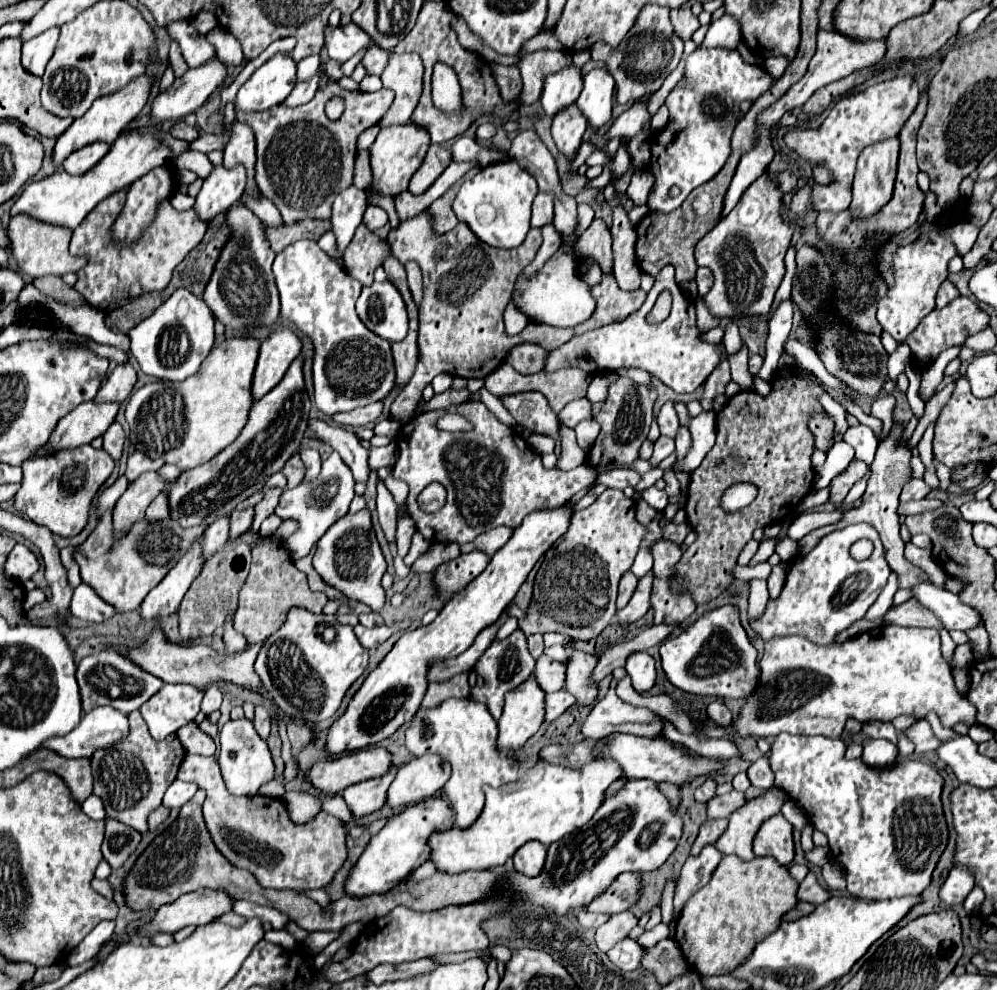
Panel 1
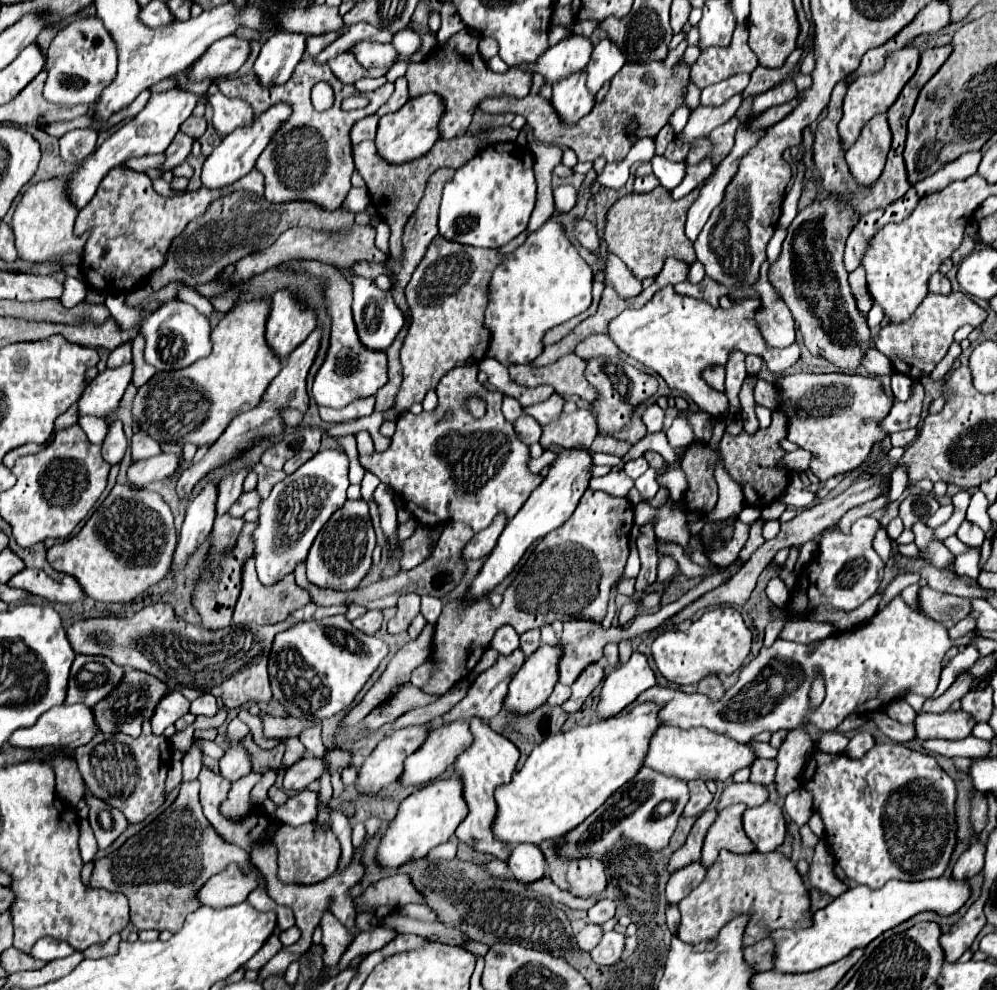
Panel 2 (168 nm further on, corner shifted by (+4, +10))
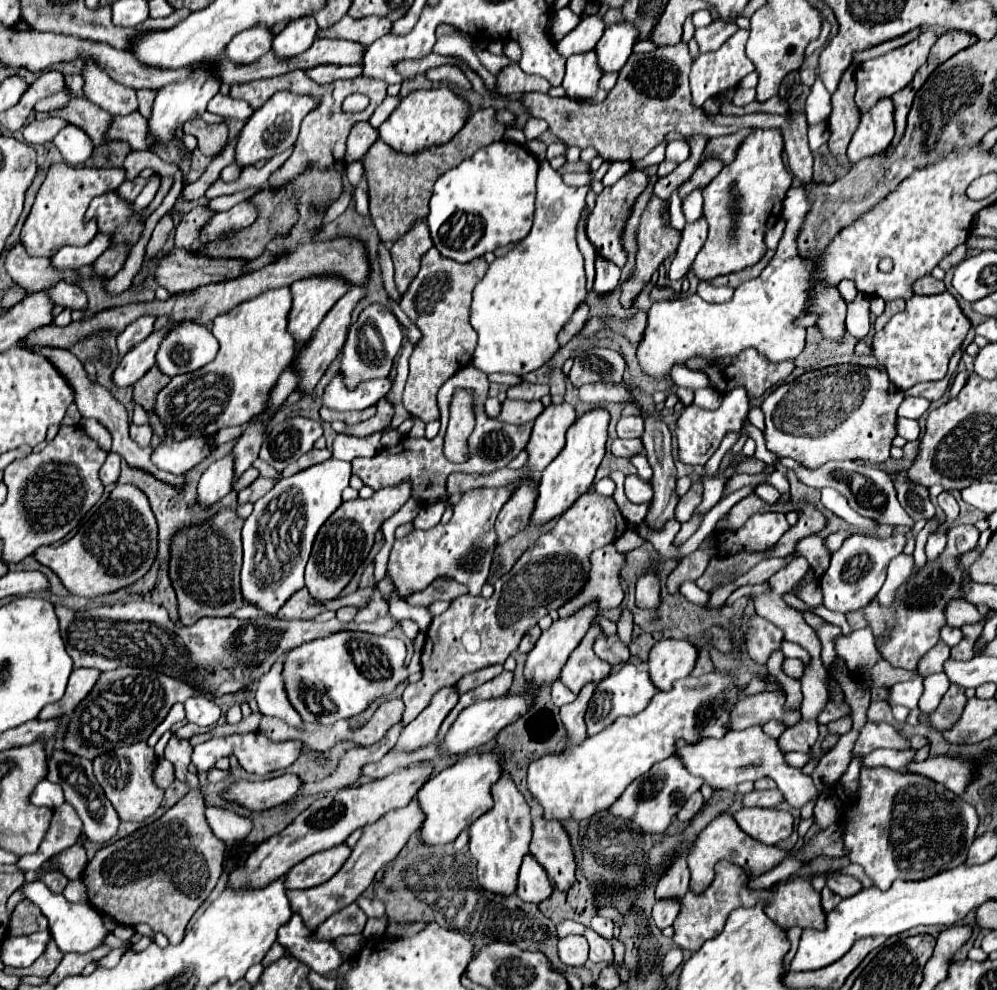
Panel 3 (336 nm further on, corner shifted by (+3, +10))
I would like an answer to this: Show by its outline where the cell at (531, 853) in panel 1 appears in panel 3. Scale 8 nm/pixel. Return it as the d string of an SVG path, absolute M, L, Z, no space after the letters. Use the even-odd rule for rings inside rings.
M530 853L524 855L516 893L522 895L522 899L528 903L540 903L540 901L548 899L552 893L552 883L546 875L546 869L538 867L538 865L540 863Z

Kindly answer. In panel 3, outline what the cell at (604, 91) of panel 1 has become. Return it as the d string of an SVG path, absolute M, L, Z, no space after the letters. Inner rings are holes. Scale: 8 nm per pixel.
M616 23L604 31L600 41L596 43L598 67L602 73L616 73L628 61L632 47L636 43L636 31L628 23Z

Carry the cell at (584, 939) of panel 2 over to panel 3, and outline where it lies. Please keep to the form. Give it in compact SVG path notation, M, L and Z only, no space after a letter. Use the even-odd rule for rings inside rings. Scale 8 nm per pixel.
M568 935L560 939L558 955L566 965L584 965L588 959L588 943L584 935Z

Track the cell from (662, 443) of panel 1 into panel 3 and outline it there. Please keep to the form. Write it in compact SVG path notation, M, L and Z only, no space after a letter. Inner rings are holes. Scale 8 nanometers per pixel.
M628 475L624 483L625 494L632 503L648 503L652 499L650 483L642 483L638 475Z

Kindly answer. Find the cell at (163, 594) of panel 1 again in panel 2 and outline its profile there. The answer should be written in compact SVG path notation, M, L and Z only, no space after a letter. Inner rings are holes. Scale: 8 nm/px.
M207 483L203 491L189 501L183 529L173 555L175 565L185 565L189 553L193 553L195 547L201 541L205 541L205 537L211 533L215 519L215 501L217 501L217 483Z

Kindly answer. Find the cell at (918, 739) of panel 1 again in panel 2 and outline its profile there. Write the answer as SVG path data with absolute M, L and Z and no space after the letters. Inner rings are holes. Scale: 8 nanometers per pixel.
M947 709L941 715L937 713L923 713L915 719L917 739L951 739L959 741L971 735L973 727L977 725L977 719L969 715L967 711L959 709Z

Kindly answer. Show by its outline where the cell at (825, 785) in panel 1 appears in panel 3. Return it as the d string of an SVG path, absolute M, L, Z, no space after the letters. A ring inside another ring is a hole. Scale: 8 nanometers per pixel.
M862 767L858 797L850 807L844 809L842 841L850 863L858 863L876 887L888 889L896 879L920 881L962 865L966 861L968 847L974 841L976 827L976 809L940 783L910 771L894 771L890 767Z

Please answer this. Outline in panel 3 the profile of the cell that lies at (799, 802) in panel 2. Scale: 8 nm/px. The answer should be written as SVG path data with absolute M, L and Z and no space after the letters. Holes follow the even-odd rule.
M750 727L746 731L728 731L722 739L704 737L696 743L688 743L684 739L676 741L674 755L682 761L688 773L702 777L704 783L708 783L714 789L734 789L742 781L756 781L760 777L772 777L784 799L794 809L802 809L808 801L818 799L818 791L812 783L812 777L804 775L800 769L790 767L784 761L784 751L778 747L776 739L764 735L762 727Z

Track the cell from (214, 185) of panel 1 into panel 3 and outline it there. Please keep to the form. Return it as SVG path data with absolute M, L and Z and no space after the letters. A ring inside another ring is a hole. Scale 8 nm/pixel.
M280 91L278 95L272 95L262 109L256 109L254 115L248 119L248 123L238 133L238 143L234 149L234 163L240 169L246 169L262 159L272 159L278 153L284 153L290 149L298 137L300 121L306 117L308 111L312 111L316 99L308 99L302 95L294 95L288 91Z

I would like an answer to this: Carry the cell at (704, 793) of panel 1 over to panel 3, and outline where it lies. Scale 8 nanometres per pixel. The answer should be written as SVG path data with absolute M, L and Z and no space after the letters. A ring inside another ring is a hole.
M696 791L688 801L686 801L686 805L682 807L682 811L678 811L678 819L680 821L690 821L700 809L702 809L702 805L704 805L704 797L702 797L702 793L700 791Z

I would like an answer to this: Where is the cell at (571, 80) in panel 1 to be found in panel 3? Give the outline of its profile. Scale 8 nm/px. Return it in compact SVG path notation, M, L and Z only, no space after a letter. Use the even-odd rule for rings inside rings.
M586 15L586 19L582 19L576 29L572 29L562 41L556 43L556 51L568 59L572 55L578 53L586 53L592 51L598 43L598 39L604 33L604 21L596 15Z

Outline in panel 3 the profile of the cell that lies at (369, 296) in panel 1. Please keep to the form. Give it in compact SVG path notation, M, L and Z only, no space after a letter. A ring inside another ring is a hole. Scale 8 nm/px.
M372 303L360 315L358 321L350 327L348 341L344 347L344 357L340 371L346 377L346 385L354 389L360 381L374 379L374 377L388 377L394 357L402 345L402 327L394 313L390 313L384 305Z

